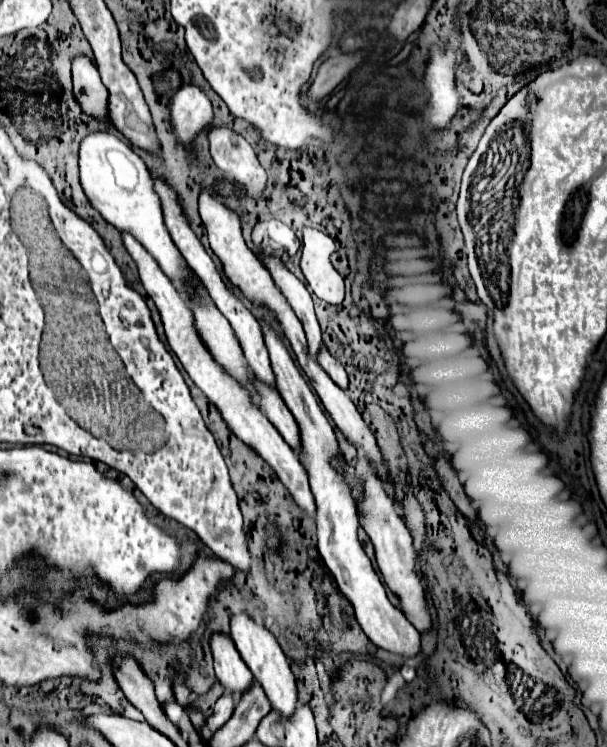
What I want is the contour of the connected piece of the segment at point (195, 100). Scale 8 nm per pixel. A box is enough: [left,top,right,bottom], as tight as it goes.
[170,84,212,146]

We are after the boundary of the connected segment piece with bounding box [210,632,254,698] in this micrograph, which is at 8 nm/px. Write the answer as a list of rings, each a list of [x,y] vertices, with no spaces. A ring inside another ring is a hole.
[[[214,632],[210,636],[210,650],[214,656],[214,670],[216,670],[218,680],[222,682],[224,690],[234,692],[234,696],[238,698],[244,692],[244,688],[252,686],[252,682],[254,682],[252,672],[240,658],[240,654],[228,634]]]

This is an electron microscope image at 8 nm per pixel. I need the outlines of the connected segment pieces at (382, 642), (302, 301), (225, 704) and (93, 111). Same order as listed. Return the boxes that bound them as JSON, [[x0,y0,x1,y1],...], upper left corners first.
[[262,324,420,658],[260,248,322,354],[206,692,234,730],[72,56,110,122]]

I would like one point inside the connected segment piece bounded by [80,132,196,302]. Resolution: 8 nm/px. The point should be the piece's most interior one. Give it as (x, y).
(115, 180)

